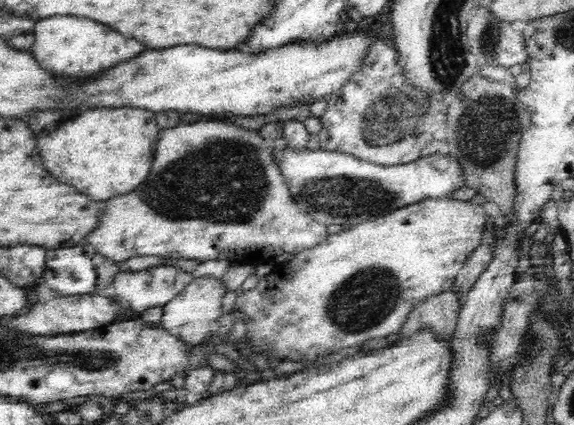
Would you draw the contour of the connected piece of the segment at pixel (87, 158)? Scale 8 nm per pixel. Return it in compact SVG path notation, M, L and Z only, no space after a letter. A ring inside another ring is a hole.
M99 107L83 112L83 115L71 118L51 129L46 136L37 137L37 151L43 157L43 169L59 179L59 183L69 185L75 193L87 197L93 204L103 204L115 197L133 193L149 177L155 151L159 143L161 129L157 125L155 113L147 109L129 109L129 107Z

